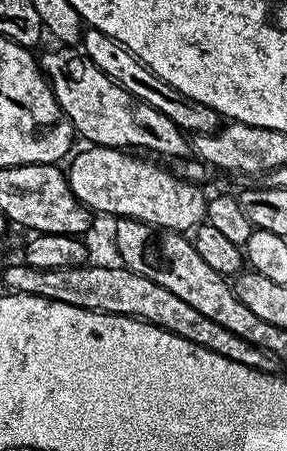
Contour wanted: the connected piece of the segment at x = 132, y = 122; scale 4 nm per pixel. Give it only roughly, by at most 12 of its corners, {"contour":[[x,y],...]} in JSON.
{"contour":[[80,49],[40,55],[59,108],[86,143],[190,157],[163,112]]}

